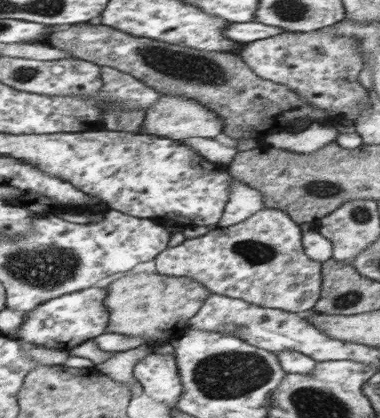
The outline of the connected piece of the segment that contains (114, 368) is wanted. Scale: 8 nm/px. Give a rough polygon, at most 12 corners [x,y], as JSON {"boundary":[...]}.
{"boundary":[[143,344],[119,351],[95,368],[127,383],[137,397],[144,390],[133,366],[151,350]]}

